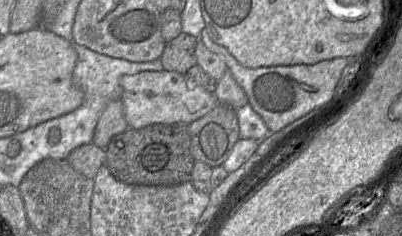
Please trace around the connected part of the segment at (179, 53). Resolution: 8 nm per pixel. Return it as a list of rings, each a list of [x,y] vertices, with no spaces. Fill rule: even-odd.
[[[180,33],[176,38],[166,43],[159,58],[163,69],[185,74],[191,67],[197,65],[196,45],[197,38],[186,33]]]

